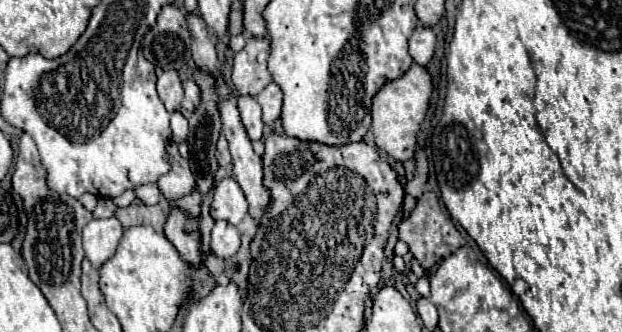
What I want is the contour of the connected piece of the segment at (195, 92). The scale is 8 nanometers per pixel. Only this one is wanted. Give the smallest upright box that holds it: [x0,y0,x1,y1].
[180,81,200,119]

